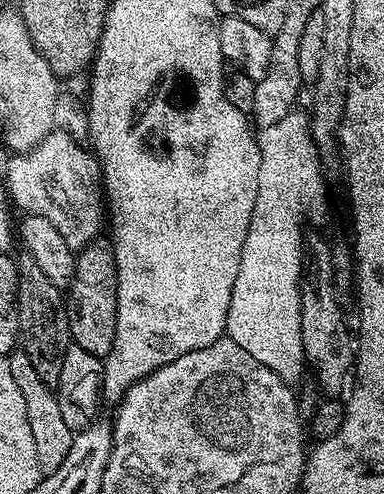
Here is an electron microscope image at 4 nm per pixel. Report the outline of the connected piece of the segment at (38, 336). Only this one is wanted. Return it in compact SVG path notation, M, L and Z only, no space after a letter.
M19 249L16 254L18 264L18 297L16 299L16 321L20 348L28 356L32 368L44 380L44 384L57 387L60 380L60 368L64 364L64 352L72 345L70 341L70 321L66 311L63 287L52 284L48 276L32 260L28 251Z

